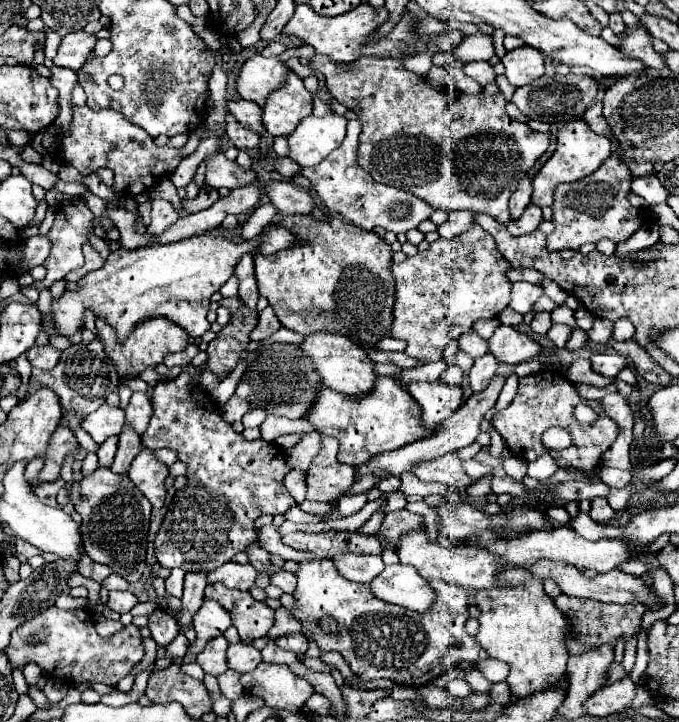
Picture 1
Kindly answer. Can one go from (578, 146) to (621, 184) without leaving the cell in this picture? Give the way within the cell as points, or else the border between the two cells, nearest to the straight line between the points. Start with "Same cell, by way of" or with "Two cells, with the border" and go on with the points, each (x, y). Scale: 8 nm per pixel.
Two cells, with the border (552, 206), (555, 189), (560, 184), (579, 181), (579, 179), (583, 179), (583, 177), (587, 177), (587, 175), (597, 171), (602, 165)

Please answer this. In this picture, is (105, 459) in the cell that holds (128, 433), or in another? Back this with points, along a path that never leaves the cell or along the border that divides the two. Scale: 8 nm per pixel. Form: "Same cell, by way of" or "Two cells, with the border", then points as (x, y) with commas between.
Two cells, with the border (111, 468), (111, 465), (115, 460), (115, 455), (118, 449), (118, 436)

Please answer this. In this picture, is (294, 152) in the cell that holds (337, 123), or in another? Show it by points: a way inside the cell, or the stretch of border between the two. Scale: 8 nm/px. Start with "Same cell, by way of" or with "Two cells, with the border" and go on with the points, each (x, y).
Same cell, by way of (303, 149)

